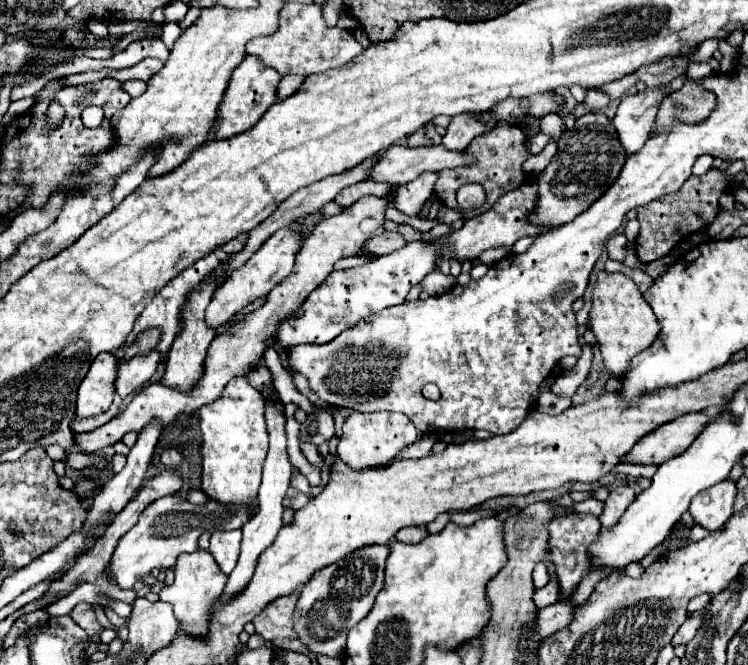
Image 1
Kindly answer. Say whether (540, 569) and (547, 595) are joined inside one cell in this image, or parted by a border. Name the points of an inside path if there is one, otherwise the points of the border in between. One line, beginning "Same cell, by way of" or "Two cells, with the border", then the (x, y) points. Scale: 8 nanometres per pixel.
Two cells, with the border (536, 589), (538, 590), (539, 588), (543, 588), (543, 586), (546, 586), (552, 577)

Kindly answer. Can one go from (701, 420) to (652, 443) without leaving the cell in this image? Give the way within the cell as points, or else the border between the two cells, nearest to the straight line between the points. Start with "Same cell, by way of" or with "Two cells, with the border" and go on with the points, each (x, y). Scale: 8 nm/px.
Same cell, by way of (676, 437)

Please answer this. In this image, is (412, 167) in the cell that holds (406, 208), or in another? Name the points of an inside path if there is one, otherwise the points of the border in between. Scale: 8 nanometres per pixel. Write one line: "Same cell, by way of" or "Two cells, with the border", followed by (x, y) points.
Two cells, with the border (394, 189), (398, 185), (416, 180), (419, 174), (426, 173), (426, 171), (438, 173)

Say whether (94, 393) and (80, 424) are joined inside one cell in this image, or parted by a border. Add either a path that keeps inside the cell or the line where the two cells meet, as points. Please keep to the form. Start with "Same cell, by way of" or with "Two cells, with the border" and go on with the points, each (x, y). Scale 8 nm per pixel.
Two cells, with the border (76, 417), (93, 417), (102, 414), (103, 412), (106, 412), (111, 407), (111, 404), (113, 403), (114, 397), (116, 395)

